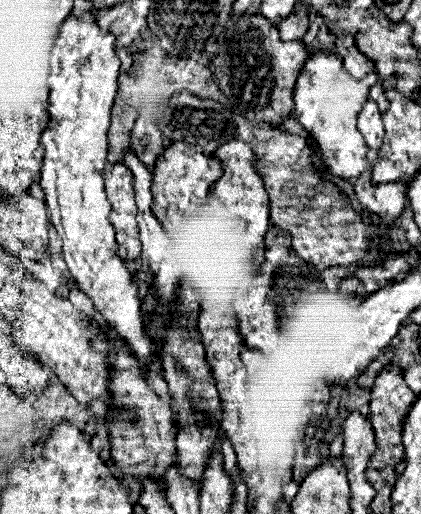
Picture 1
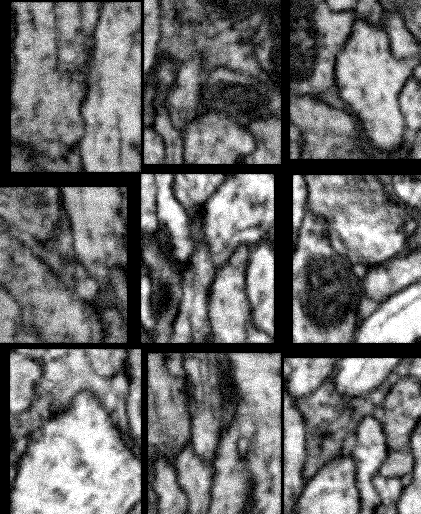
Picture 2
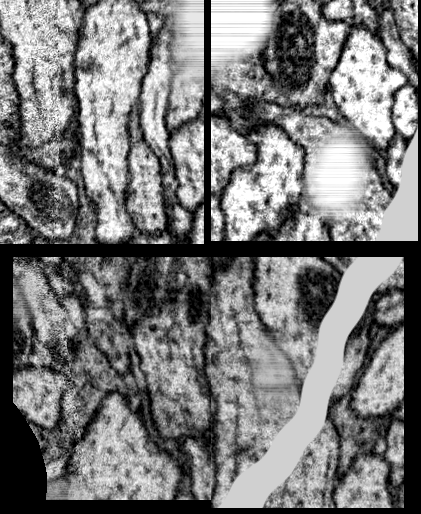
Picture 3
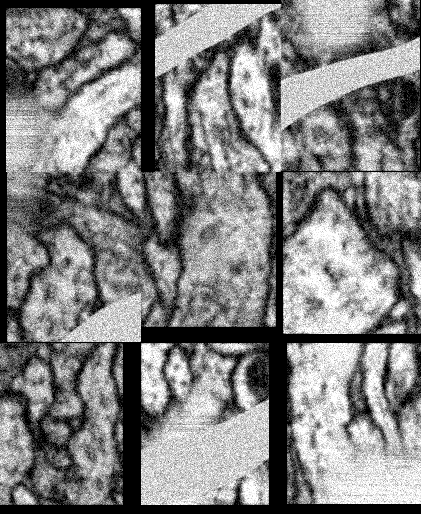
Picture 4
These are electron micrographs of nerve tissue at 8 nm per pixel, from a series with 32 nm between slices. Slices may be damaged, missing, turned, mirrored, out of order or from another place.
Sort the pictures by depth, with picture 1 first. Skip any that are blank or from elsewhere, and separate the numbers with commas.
1, 2, 4, 3

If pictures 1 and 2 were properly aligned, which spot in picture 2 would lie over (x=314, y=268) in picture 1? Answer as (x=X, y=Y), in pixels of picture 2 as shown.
(x=346, y=260)

